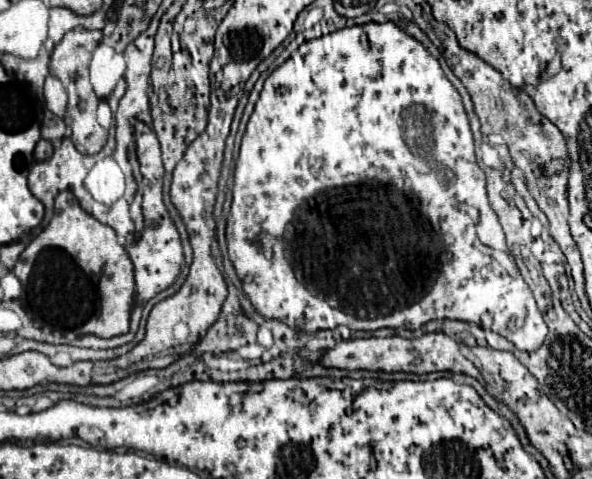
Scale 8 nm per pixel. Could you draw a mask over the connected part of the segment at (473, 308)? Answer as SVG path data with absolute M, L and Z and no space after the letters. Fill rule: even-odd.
M393 21L345 27L319 39L311 39L303 43L281 67L277 67L265 79L261 97L255 103L255 111L249 117L247 129L243 133L241 151L235 165L235 179L237 185L233 185L231 203L233 229L227 241L229 259L235 265L237 277L243 281L245 295L253 303L255 311L265 319L279 319L291 329L315 333L321 329L335 329L337 325L347 325L351 331L375 331L381 327L419 329L433 319L459 319L481 325L483 317L489 315L491 331L509 339L517 349L535 351L543 345L547 337L547 325L535 305L529 285L521 277L515 259L507 249L503 229L487 201L485 173L475 159L473 133L461 95L445 77L439 61ZM433 129L441 129L439 151L435 151L435 139L431 139L435 135ZM431 161L439 163L439 171L431 169ZM371 179L379 183L391 183L399 187L399 191L413 193L419 199L421 211L429 213L433 219L439 219L441 231L451 235L453 243L447 247L447 253L441 255L439 277L425 297L389 315L373 317L373 313L369 313L369 317L359 319L349 317L343 311L331 307L327 301L311 295L307 287L295 279L293 269L289 267L283 253L263 253L261 239L281 237L287 223L293 219L295 209L309 197L331 187L361 185Z

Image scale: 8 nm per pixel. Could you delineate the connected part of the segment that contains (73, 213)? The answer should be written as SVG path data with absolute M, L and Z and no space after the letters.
M61 191L55 197L55 217L27 245L23 255L19 255L19 261L15 263L13 271L23 285L23 297L31 317L43 327L49 325L51 329L57 329L61 333L71 331L75 335L97 337L115 337L129 331L129 313L133 309L135 295L133 263L125 247L119 245L115 231L109 225L103 225L95 217L85 213L71 191Z

